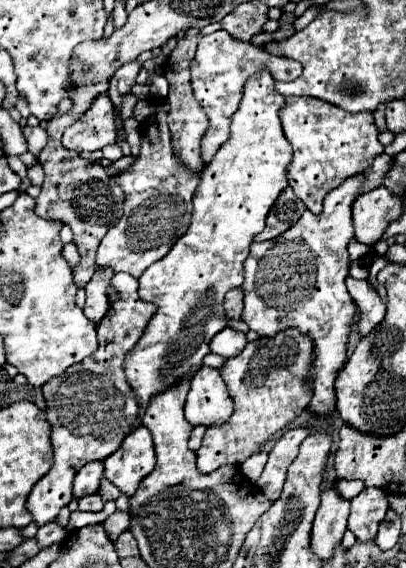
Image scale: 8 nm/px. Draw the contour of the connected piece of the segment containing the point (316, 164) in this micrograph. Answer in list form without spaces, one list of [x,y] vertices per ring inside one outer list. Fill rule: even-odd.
[[[287,96],[287,106],[281,110],[281,124],[285,138],[293,148],[293,162],[289,166],[289,186],[313,212],[321,212],[321,202],[329,190],[337,188],[345,178],[365,172],[373,158],[383,152],[377,140],[377,126],[373,114],[367,110],[361,114],[349,114],[339,106],[329,106],[319,98]]]

